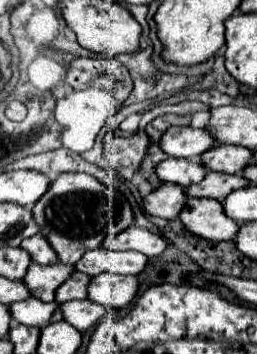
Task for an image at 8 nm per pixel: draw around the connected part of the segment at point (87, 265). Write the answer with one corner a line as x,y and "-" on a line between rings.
99,246
97,250
85,252
83,258
75,264
75,268
89,276
97,276
101,272
139,274
145,268
147,260
149,258
141,252
113,252
105,246

